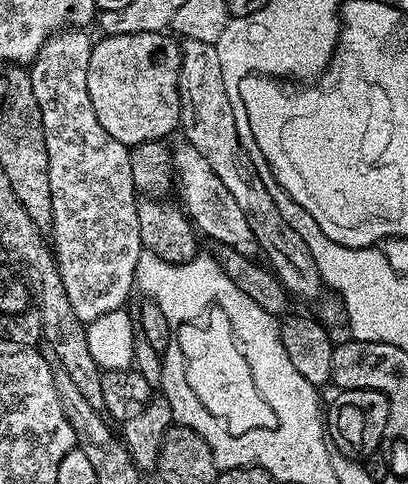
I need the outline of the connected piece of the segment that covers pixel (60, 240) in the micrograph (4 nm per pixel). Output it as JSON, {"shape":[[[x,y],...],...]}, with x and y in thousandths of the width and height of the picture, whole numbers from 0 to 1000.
{"shape":[[[203,62],[137,66],[115,81],[71,140],[81,194],[91,202],[91,219],[100,219],[100,252],[120,318],[120,388],[130,393],[130,459],[120,488],[179,649],[206,665],[248,657],[248,649],[267,649],[267,640],[287,640],[314,626],[309,620],[321,612],[321,595],[326,603],[333,593],[331,560],[341,531],[355,521],[346,475],[336,467],[336,395],[314,300],[257,277],[257,260],[238,252],[228,211],[218,211],[218,120],[228,83],[213,70]]]}

